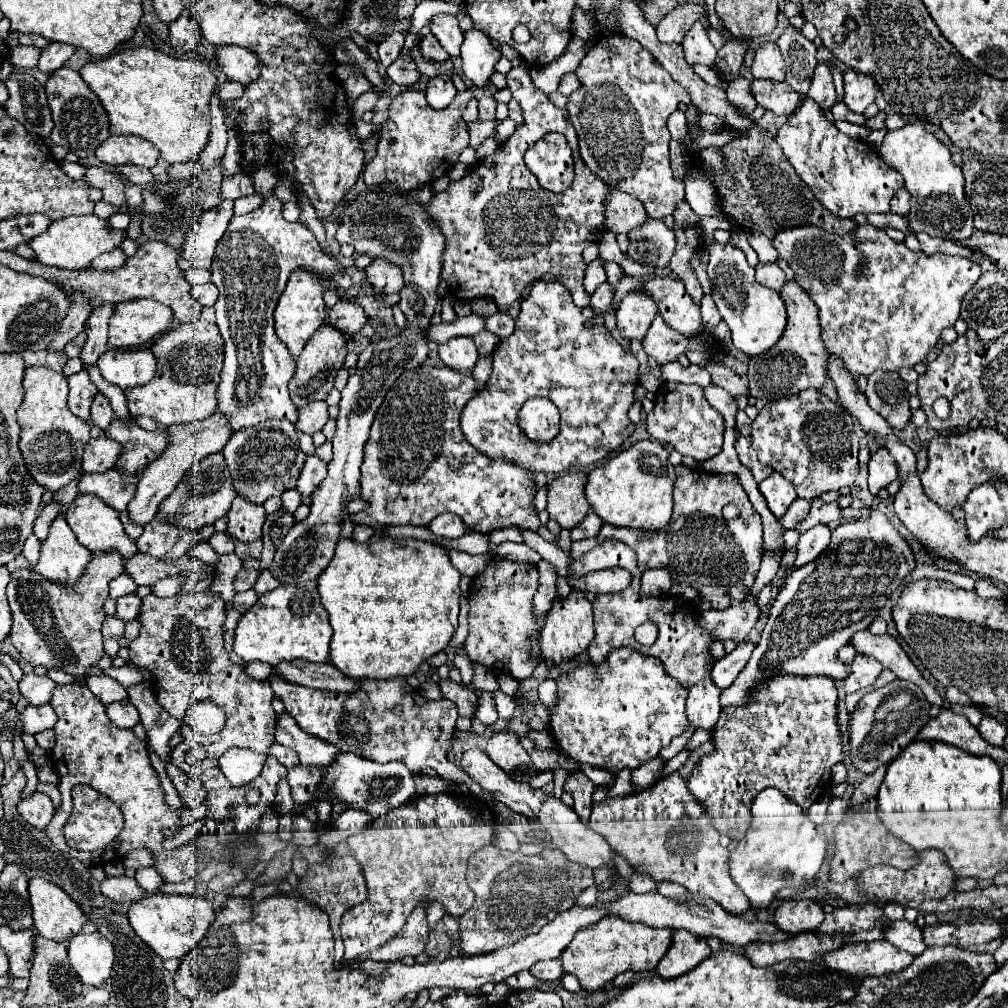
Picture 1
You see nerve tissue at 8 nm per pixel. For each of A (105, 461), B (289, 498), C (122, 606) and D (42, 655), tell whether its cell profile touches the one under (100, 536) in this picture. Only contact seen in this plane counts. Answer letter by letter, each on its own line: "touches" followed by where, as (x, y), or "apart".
A: apart
B: apart
C: apart
D: touches (110, 550)

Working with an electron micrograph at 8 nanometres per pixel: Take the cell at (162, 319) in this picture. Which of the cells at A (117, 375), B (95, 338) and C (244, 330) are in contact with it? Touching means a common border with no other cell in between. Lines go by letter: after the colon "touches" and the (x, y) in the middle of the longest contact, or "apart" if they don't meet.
A: touches (127, 349)
B: touches (108, 326)
C: apart

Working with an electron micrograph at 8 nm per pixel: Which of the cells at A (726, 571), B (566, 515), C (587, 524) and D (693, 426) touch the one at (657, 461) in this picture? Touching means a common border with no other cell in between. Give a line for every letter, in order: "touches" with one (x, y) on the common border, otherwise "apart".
A: touches (671, 512)
B: touches (583, 492)
C: touches (597, 514)
D: touches (657, 440)

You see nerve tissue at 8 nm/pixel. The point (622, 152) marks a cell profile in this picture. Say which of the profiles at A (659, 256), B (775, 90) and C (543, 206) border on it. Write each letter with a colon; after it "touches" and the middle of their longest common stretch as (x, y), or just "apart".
A: touches (654, 219)
B: apart
C: touches (579, 152)

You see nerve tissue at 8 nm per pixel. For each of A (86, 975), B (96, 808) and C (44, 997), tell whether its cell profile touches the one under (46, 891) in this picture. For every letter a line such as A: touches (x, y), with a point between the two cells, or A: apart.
A: touches (71, 936)
B: apart
C: touches (51, 939)

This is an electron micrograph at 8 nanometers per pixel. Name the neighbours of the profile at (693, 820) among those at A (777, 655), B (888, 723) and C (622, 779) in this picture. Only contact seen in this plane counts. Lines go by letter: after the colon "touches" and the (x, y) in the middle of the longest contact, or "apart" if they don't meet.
A: apart
B: apart
C: touches (622, 795)

